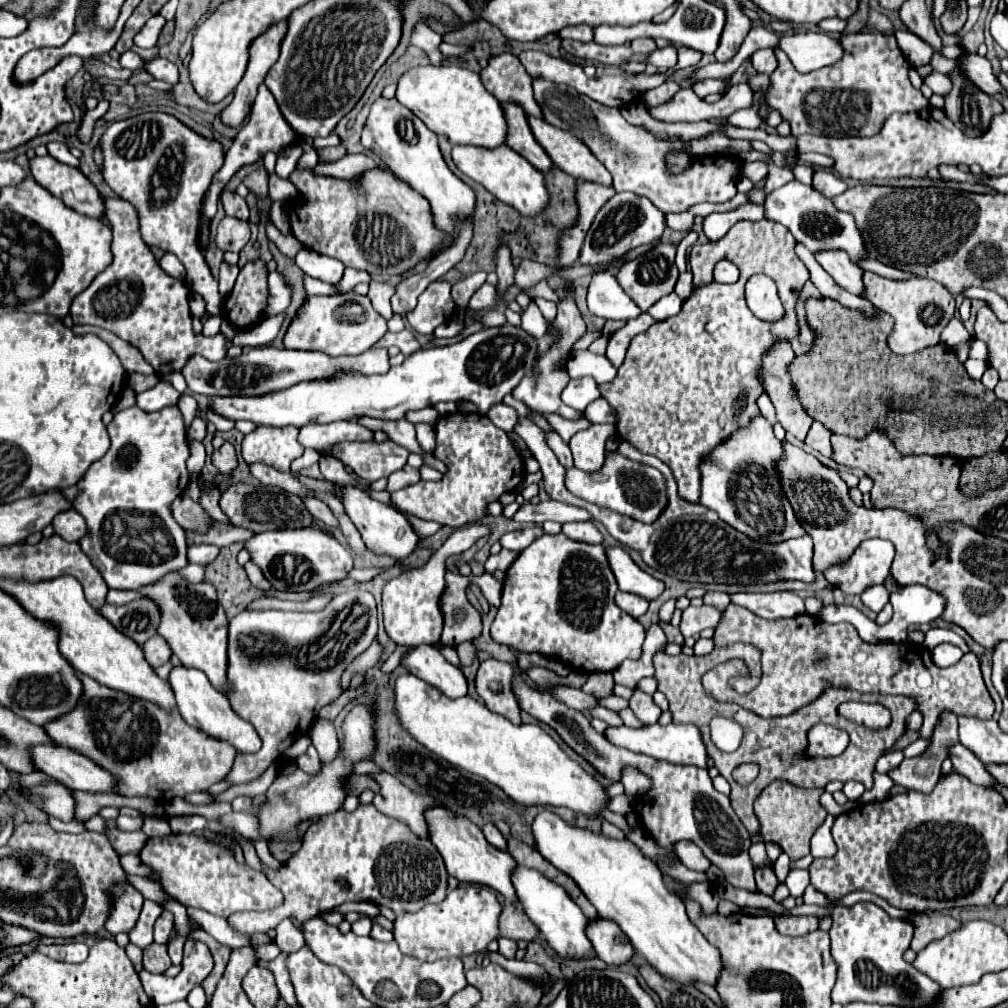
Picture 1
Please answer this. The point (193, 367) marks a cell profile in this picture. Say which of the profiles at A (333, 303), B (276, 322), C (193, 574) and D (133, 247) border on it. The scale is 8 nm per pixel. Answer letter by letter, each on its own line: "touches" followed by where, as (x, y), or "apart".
A: touches (326, 353)
B: touches (257, 346)
C: apart
D: touches (203, 357)

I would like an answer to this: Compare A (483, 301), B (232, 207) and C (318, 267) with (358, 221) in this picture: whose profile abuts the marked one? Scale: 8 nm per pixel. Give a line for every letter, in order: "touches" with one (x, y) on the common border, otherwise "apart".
A: apart
B: apart
C: touches (325, 255)

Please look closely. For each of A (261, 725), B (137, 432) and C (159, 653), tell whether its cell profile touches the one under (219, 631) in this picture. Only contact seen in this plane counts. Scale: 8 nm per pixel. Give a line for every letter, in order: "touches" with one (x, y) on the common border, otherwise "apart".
A: touches (227, 659)
B: touches (157, 580)
C: touches (167, 642)

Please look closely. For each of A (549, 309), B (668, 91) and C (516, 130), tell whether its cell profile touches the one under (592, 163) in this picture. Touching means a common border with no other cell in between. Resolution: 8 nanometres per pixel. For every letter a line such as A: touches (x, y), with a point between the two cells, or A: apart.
A: apart
B: apart
C: touches (537, 141)

